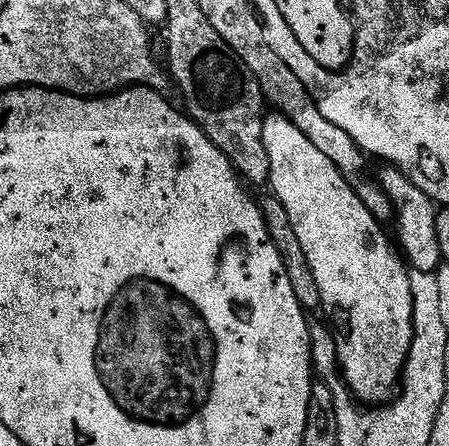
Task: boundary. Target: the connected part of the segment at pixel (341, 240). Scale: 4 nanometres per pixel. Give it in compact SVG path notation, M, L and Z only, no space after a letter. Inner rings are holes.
M267 114L264 121L264 149L268 149L268 161L270 162L269 190L280 201L280 205L284 205L284 209L288 209L292 229L296 229L296 237L300 237L300 245L308 256L308 265L312 265L312 269L316 273L316 285L320 285L320 301L322 302L320 311L336 341L340 374L355 399L366 405L384 405L396 393L396 388L401 382L402 370L406 367L408 353L414 341L414 302L412 301L412 285L407 264L404 262L399 248L392 242L391 236L389 239L382 232L385 231L383 224L379 223L376 217L372 217L372 213L368 213L364 201L360 201L355 184L344 178L340 169L336 169L336 165L332 165L332 161L328 161L328 157L324 157L324 153L320 153L320 149L316 149L316 145L312 145L312 141L308 141L308 137L304 137L304 133L300 133L300 129L296 129L296 125L292 125L292 121L288 121L286 115Z

